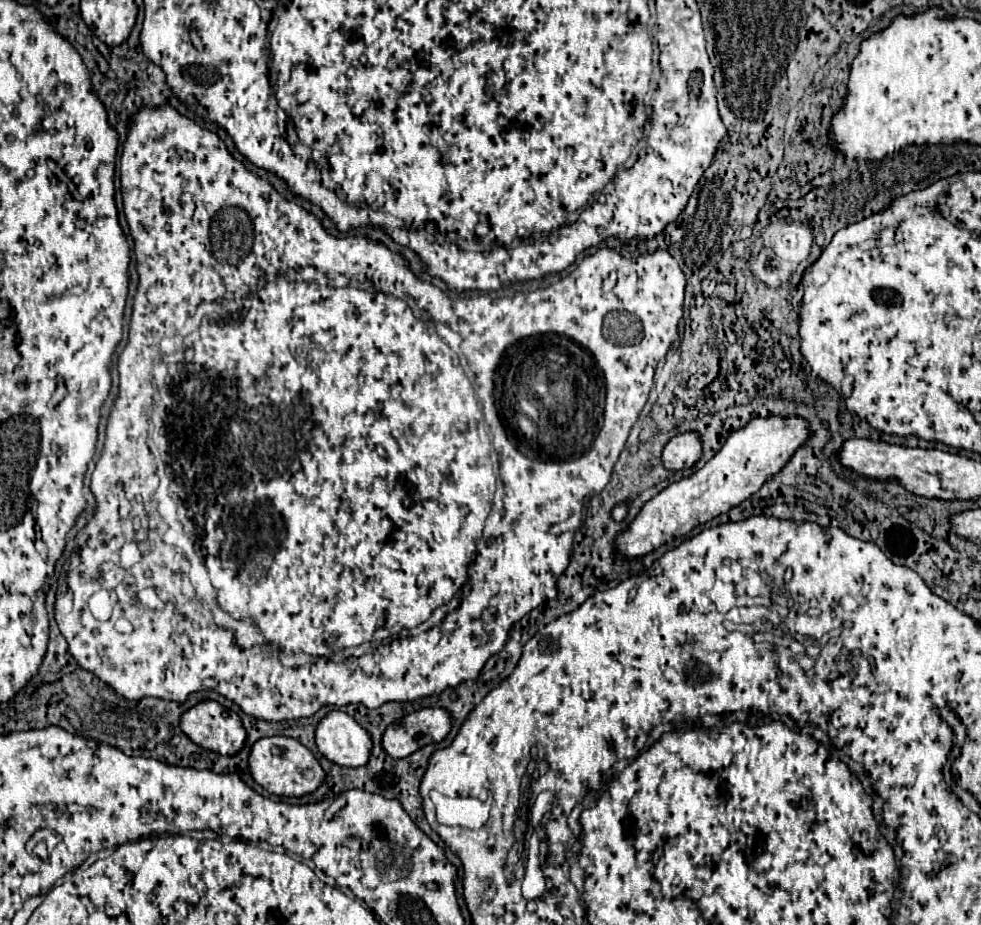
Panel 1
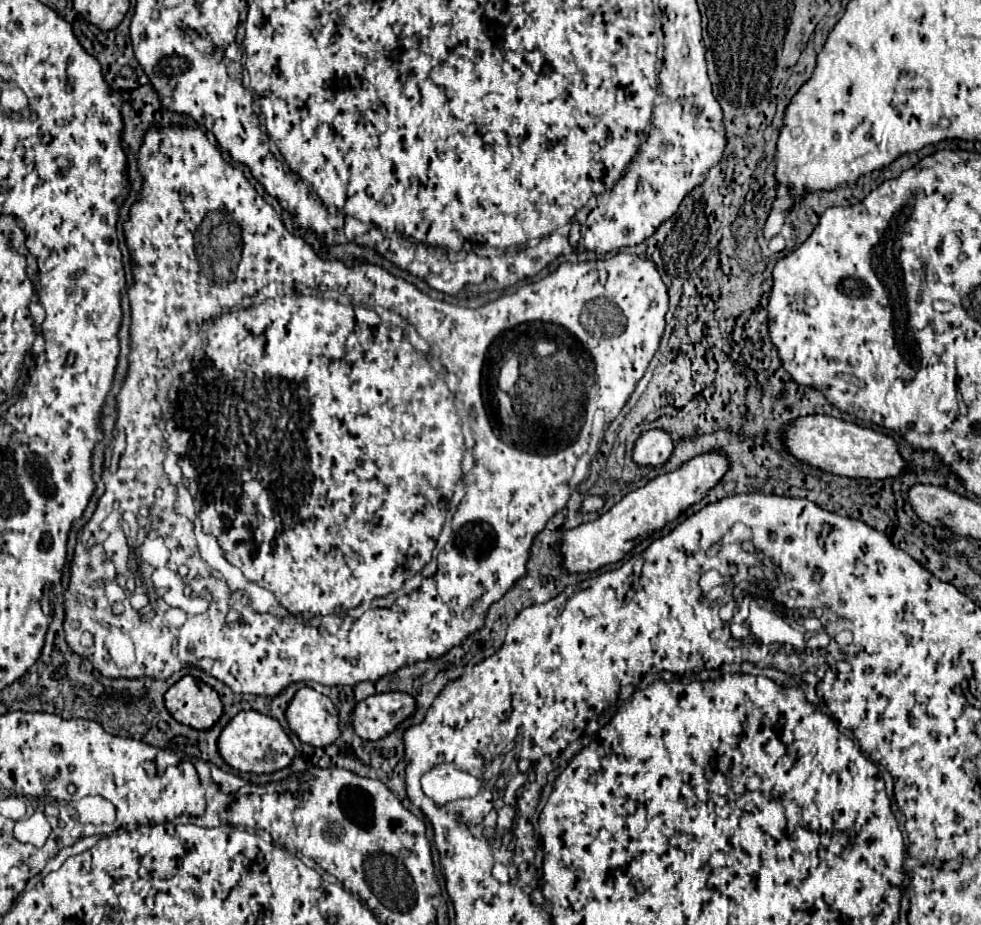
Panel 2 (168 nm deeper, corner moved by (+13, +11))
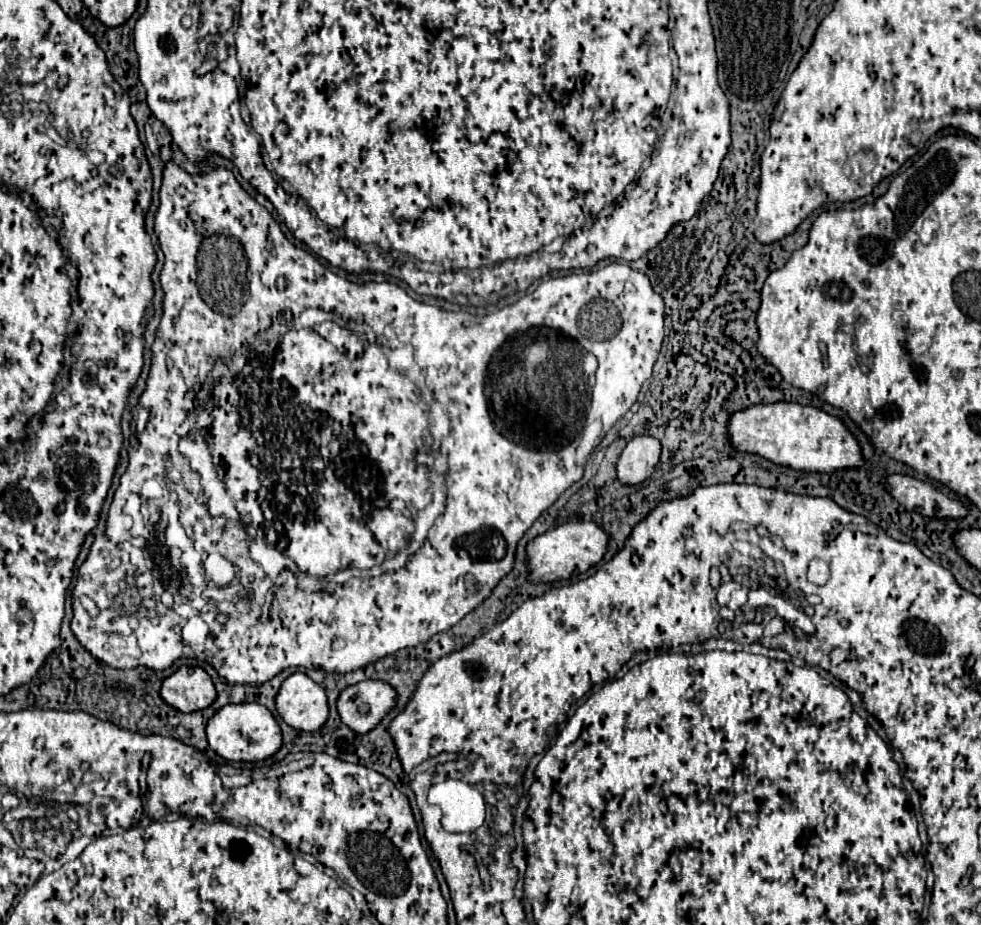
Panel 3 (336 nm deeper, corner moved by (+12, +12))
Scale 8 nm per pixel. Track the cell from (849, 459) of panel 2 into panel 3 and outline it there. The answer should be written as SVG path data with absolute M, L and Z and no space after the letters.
M797 402L753 404L733 412L727 422L727 438L739 452L757 454L775 464L803 472L835 472L863 464L855 436L843 426L839 418Z

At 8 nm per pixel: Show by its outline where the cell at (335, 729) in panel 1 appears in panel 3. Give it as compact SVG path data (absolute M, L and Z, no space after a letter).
M295 672L283 680L275 706L289 726L305 732L319 730L329 716L323 686L313 682L305 672Z

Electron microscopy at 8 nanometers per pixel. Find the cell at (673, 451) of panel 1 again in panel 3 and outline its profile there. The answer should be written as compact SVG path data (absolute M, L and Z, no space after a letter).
M635 436L627 442L617 462L617 480L625 486L635 486L647 480L659 462L661 444L651 436Z

